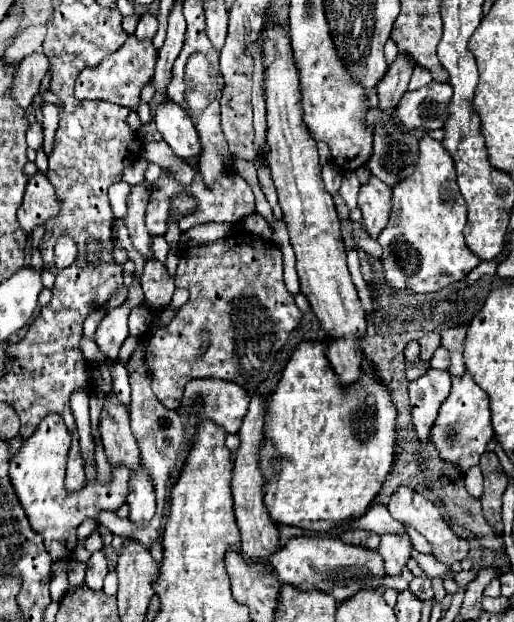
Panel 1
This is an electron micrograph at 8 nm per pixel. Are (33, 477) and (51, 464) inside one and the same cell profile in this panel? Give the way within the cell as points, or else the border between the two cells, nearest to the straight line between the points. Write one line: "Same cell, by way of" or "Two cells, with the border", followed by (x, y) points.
Same cell, by way of (41, 468)

